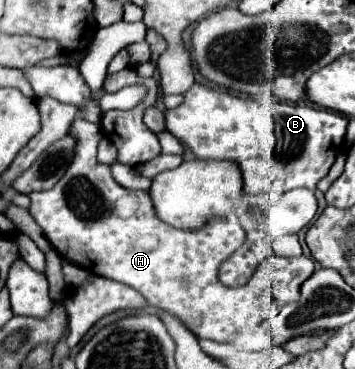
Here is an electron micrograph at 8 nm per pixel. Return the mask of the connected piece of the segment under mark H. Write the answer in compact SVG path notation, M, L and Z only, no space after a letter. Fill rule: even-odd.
M76 118L72 124L70 134L78 140L74 160L68 168L68 172L60 178L60 182L46 192L34 192L30 196L30 214L38 222L38 226L48 236L50 244L58 250L58 254L70 262L76 262L78 266L84 266L88 272L122 282L126 286L136 288L150 306L156 306L160 310L168 310L174 316L178 316L198 338L208 338L216 342L232 342L248 324L260 322L264 306L284 306L288 302L296 302L300 296L300 286L306 278L312 276L316 270L316 262L298 256L298 258L278 258L270 256L256 268L248 284L228 288L220 284L218 280L218 268L220 264L244 242L244 230L238 224L238 220L228 218L216 218L216 222L208 222L200 230L176 230L162 222L154 208L148 192L142 190L128 190L122 188L110 172L110 166L96 160L96 148L102 138L102 130L98 124L86 122L82 118Z

